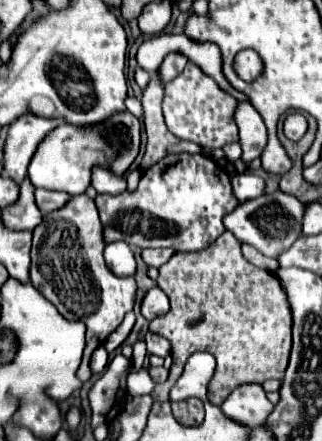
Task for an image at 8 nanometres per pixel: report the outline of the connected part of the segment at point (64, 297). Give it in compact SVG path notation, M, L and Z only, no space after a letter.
M75 195L71 201L53 213L43 217L43 223L33 229L31 249L31 283L49 299L65 319L81 319L87 325L87 345L83 361L77 369L77 377L87 381L91 377L89 359L91 353L105 343L127 311L135 305L137 283L131 277L113 275L103 259L103 225L95 207L95 201L87 195Z

